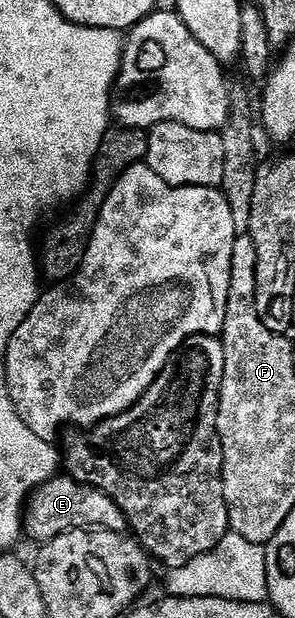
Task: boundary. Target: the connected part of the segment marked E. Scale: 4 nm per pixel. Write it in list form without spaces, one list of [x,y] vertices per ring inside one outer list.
[[[57,477],[46,481],[37,491],[28,496],[24,508],[23,534],[37,539],[37,544],[48,543],[54,537],[65,535],[71,531],[87,531],[89,529],[103,529],[105,531],[129,530],[128,519],[118,509],[118,505],[106,493],[89,483],[79,483],[71,477]]]

